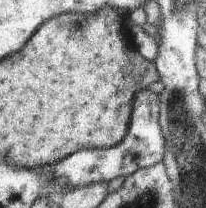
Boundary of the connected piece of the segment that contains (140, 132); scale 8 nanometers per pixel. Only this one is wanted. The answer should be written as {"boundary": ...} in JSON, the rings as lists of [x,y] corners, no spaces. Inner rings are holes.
{"boundary":[[[142,89],[134,95],[134,105],[132,105],[132,117],[130,117],[130,124],[128,125],[128,131],[124,135],[124,139],[118,145],[111,148],[84,148],[76,153],[70,154],[68,157],[61,159],[58,163],[55,163],[51,167],[45,168],[49,170],[58,181],[62,179],[68,187],[86,186],[91,183],[108,183],[116,177],[128,177],[132,175],[138,169],[150,167],[155,163],[163,161],[165,140],[162,127],[159,122],[159,111],[160,111],[160,93],[153,91],[152,89]]]}

